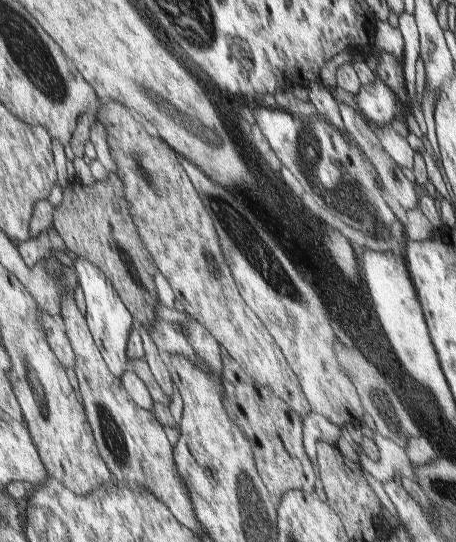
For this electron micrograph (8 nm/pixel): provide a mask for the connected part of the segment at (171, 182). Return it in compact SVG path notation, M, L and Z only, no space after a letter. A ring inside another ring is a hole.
M104 102L98 119L108 129L110 147L126 184L132 221L182 309L214 335L226 356L236 359L244 371L252 371L250 375L256 383L266 385L268 373L268 387L278 397L282 397L300 415L310 413L309 401L292 367L286 367L286 371L278 367L278 345L269 328L258 319L241 295L230 265L222 255L211 214L204 207L173 148L150 135L144 125L145 120L140 121L138 115L123 103Z

